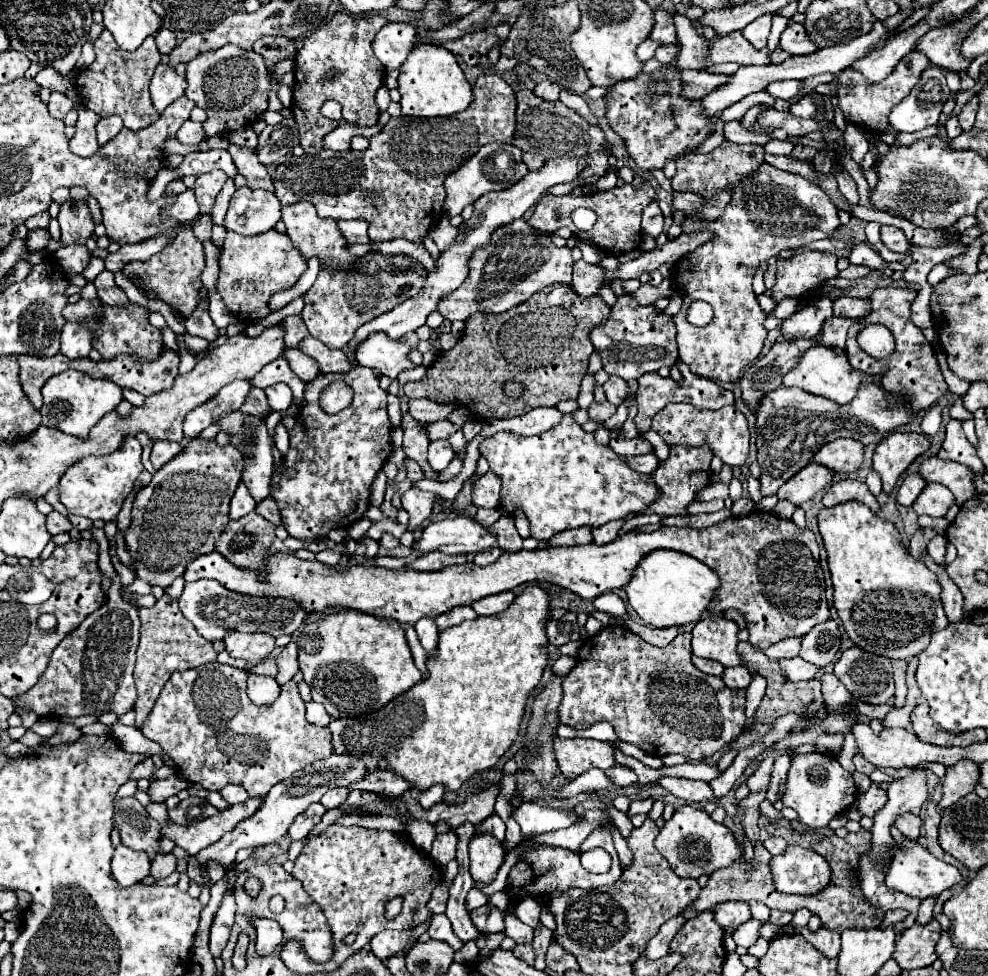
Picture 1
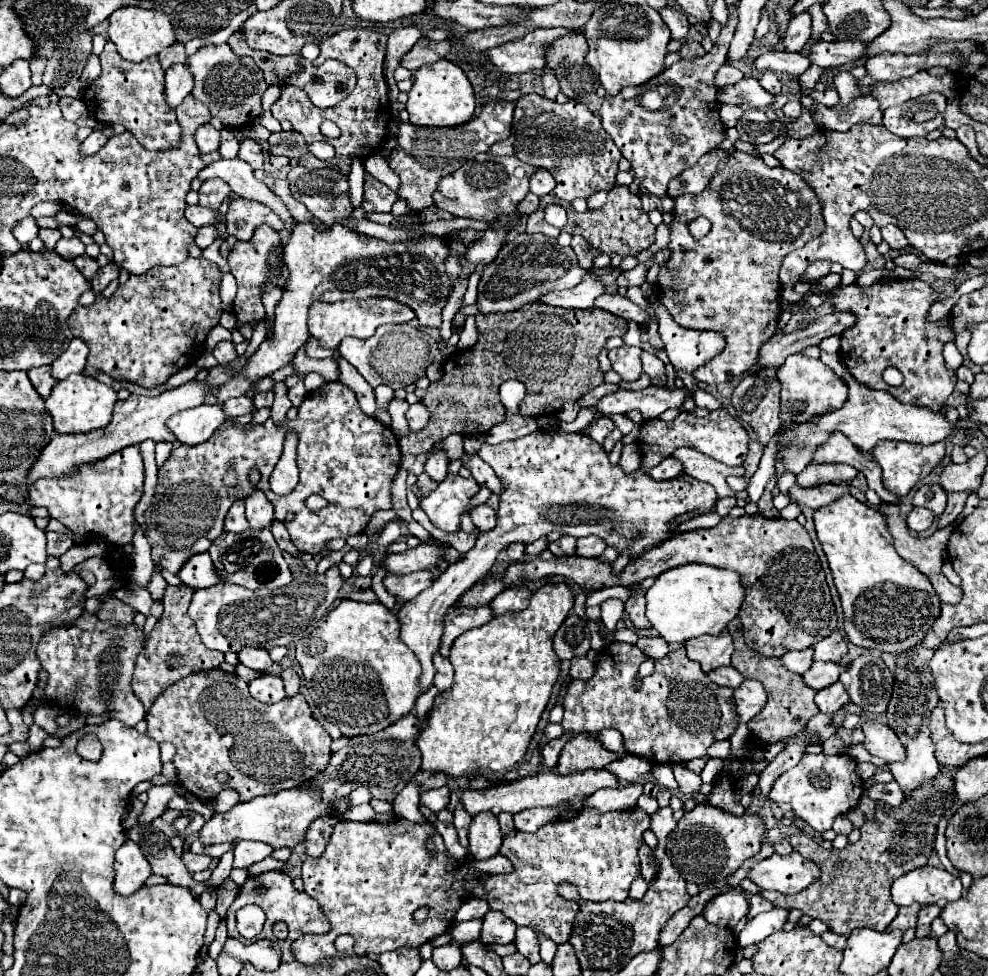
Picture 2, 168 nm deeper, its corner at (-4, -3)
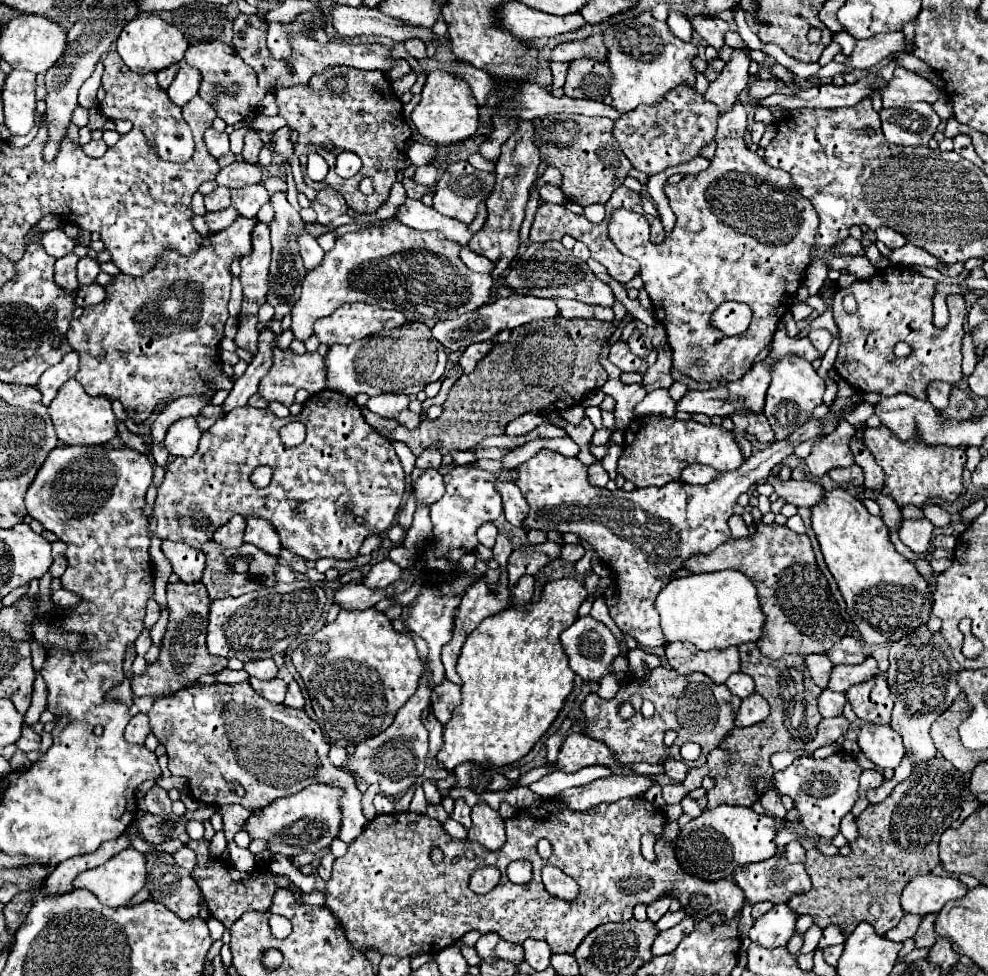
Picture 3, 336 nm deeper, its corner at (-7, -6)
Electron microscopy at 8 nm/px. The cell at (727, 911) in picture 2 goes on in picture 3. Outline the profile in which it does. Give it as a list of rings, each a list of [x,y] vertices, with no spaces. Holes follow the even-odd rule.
[[[629,797],[619,799],[615,803],[601,803],[599,807],[591,807],[587,811],[571,811],[559,803],[559,799],[545,799],[543,803],[535,807],[517,809],[515,817],[505,819],[507,829],[507,841],[499,851],[485,851],[479,843],[463,839],[455,841],[451,839],[443,825],[437,819],[431,819],[427,815],[419,813],[389,813],[389,815],[377,815],[373,821],[367,823],[363,835],[355,843],[349,845],[347,853],[333,863],[333,875],[327,881],[327,909],[341,921],[347,939],[351,945],[359,951],[379,951],[381,955],[399,955],[399,957],[415,957],[419,953],[435,955],[443,947],[449,947],[457,943],[467,931],[479,931],[485,933],[497,933],[509,943],[521,945],[527,937],[533,939],[545,939],[553,953],[575,953],[575,949],[581,945],[581,941],[599,925],[603,923],[619,923],[633,919],[635,905],[651,905],[653,901],[669,895],[681,903],[681,909],[691,915],[695,923],[709,917],[711,913],[721,913],[723,919],[733,919],[735,913],[743,907],[745,895],[739,891],[737,883],[731,879],[719,879],[719,881],[707,881],[701,877],[695,877],[691,873],[685,873],[675,857],[675,849],[671,841],[661,839],[663,827],[667,819],[665,813],[649,803],[643,797]],[[653,833],[657,835],[655,843],[655,855],[657,859],[645,861],[641,855],[641,835]],[[547,839],[553,847],[553,853],[549,859],[541,859],[537,853],[537,841]],[[465,847],[471,847],[477,857],[473,861],[465,859]],[[441,849],[443,861],[433,863],[431,851]],[[527,859],[533,865],[533,879],[527,885],[515,885],[507,879],[507,865],[511,861]],[[483,865],[495,865],[501,871],[501,881],[495,889],[491,889],[485,895],[477,895],[469,889],[469,877],[471,871]],[[543,865],[555,865],[565,875],[573,877],[579,885],[579,895],[573,901],[559,899],[545,891],[541,881],[541,867]]]

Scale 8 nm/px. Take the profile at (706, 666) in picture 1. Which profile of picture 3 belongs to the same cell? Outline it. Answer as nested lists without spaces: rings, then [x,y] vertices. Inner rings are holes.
[[[735,673],[735,675],[731,675],[725,685],[729,687],[729,691],[731,691],[733,695],[737,695],[737,697],[741,697],[741,699],[749,697],[749,695],[755,691],[753,679],[751,679],[749,675],[745,675],[745,673]]]

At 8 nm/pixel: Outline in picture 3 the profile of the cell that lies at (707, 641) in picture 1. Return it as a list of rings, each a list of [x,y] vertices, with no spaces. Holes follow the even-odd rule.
[[[675,641],[665,645],[665,657],[669,667],[679,675],[699,671],[711,677],[713,683],[725,683],[741,667],[737,647],[729,647],[727,651],[699,651],[687,641]]]

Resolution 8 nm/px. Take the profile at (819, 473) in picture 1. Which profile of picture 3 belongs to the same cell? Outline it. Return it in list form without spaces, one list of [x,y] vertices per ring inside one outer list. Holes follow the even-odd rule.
[[[851,465],[847,469],[831,469],[829,477],[837,483],[849,483],[849,485],[863,485],[863,469],[859,465]]]

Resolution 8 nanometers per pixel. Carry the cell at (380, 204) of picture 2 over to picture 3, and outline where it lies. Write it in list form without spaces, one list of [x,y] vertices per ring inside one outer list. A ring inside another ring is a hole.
[[[333,67],[311,77],[307,87],[297,85],[297,87],[275,91],[275,99],[277,99],[279,115],[285,117],[289,127],[293,127],[299,133],[295,155],[299,157],[301,167],[305,167],[307,163],[309,145],[315,145],[317,153],[329,163],[329,173],[321,183],[315,183],[307,175],[303,175],[305,183],[315,191],[321,191],[327,187],[335,189],[337,193],[345,197],[347,205],[357,213],[375,213],[389,199],[389,191],[391,191],[391,185],[395,183],[395,175],[407,169],[407,163],[405,163],[407,141],[411,137],[411,129],[401,115],[403,103],[393,93],[387,77],[381,71],[359,71],[351,67]],[[335,75],[341,75],[347,81],[345,97],[335,95],[329,89],[327,81]],[[325,139],[331,139],[335,143],[335,151],[331,153],[323,151],[321,143]],[[341,151],[353,151],[363,161],[361,171],[353,175],[351,179],[343,179],[335,173],[335,159]],[[365,177],[373,179],[375,193],[371,195],[365,195],[359,191],[359,183]]]

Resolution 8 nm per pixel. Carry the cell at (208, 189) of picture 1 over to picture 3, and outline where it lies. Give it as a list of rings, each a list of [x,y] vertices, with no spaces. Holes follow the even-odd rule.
[[[217,187],[213,193],[205,195],[205,207],[207,211],[215,213],[215,211],[223,211],[231,205],[231,195],[227,187]]]

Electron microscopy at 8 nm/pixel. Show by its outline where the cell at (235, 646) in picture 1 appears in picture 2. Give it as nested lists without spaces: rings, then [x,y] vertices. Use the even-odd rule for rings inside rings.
[[[246,646],[238,652],[238,660],[240,664],[258,670],[258,672],[266,672],[268,666],[272,666],[272,658],[268,654],[268,650],[264,648],[254,648],[254,646]]]

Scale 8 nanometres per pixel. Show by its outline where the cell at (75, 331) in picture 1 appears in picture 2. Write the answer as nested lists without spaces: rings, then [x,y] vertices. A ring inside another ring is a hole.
[[[72,338],[70,346],[64,354],[60,354],[52,364],[52,376],[58,380],[68,378],[74,372],[84,372],[86,360],[88,360],[88,346],[80,342],[80,338]]]

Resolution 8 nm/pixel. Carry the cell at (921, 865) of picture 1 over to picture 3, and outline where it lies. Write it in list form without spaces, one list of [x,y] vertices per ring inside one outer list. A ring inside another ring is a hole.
[[[933,873],[919,875],[907,883],[901,895],[905,913],[927,915],[943,909],[947,901],[955,901],[967,893],[967,887],[957,877],[937,877]]]

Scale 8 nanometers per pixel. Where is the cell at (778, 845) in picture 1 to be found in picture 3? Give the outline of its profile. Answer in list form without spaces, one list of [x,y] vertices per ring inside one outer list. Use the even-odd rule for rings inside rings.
[[[793,841],[785,847],[785,857],[791,861],[791,863],[805,863],[805,849],[799,841]]]

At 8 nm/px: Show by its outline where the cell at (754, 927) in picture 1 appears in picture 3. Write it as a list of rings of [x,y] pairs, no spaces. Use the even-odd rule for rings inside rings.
[[[775,905],[769,913],[753,923],[749,937],[761,947],[783,947],[795,933],[795,921],[795,911],[791,911],[787,905]]]

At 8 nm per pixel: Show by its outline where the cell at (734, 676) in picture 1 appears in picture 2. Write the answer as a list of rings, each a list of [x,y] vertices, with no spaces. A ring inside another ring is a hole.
[[[746,678],[736,690],[734,690],[734,702],[740,716],[740,722],[752,720],[762,706],[766,704],[766,692],[758,680]]]

